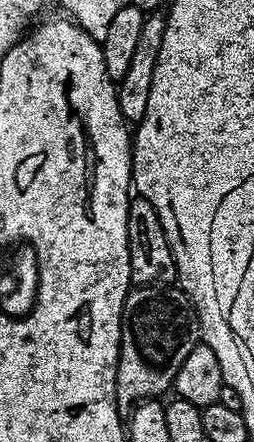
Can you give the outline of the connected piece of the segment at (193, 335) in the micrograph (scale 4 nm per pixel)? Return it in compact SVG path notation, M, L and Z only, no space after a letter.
M178 285L135 286L128 290L123 305L115 381L115 399L120 415L130 415L140 402L158 399L163 396L159 394L170 391L175 385L177 372L181 372L181 364L185 364L185 356L189 356L200 342L195 305Z

